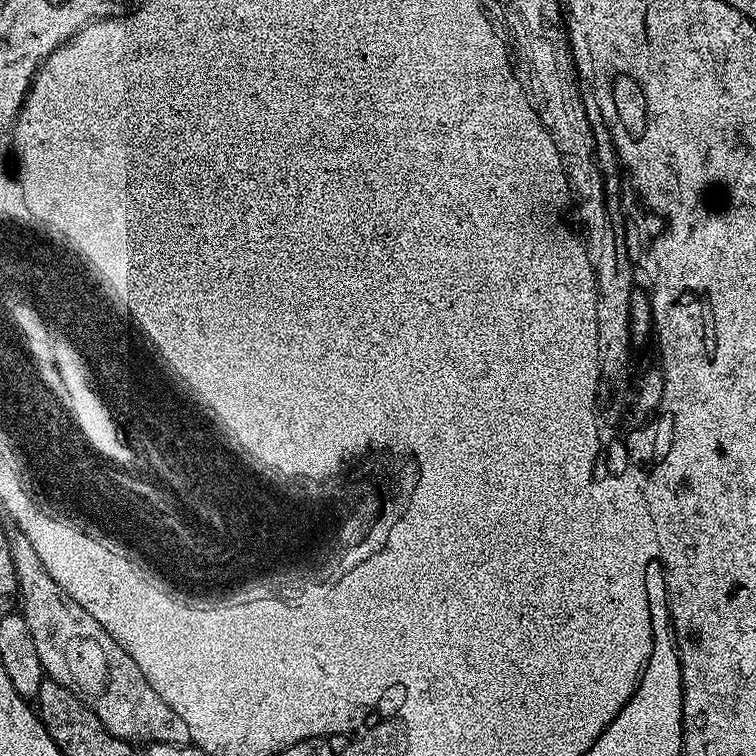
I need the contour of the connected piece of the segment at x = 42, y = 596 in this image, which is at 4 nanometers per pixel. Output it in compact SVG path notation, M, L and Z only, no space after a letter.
M24 536L8 539L10 554L16 567L18 604L24 621L30 626L38 662L44 668L47 679L69 688L114 734L118 740L127 740L136 746L147 746L155 742L187 745L191 741L190 726L174 714L174 710L150 686L142 674L138 662L126 654L120 644L98 621L54 578L40 567L32 544Z

